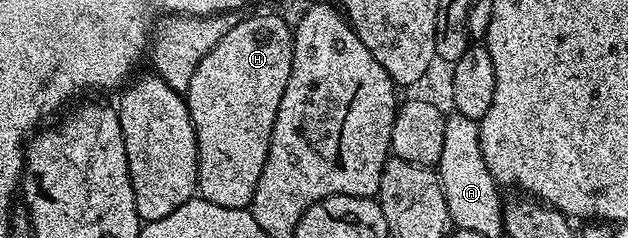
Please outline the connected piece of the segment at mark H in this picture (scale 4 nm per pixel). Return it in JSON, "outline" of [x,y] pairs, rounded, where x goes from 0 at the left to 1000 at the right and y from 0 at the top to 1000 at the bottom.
{"outline":[[[395,67],[390,84],[389,71],[377,80],[374,109],[322,244],[303,336],[296,416],[312,534],[312,769],[317,819],[341,849],[341,866],[376,878],[395,874],[401,853],[417,697],[427,660],[436,496],[443,479],[443,445],[462,328],[467,130],[467,105],[457,101],[446,67]]]}

